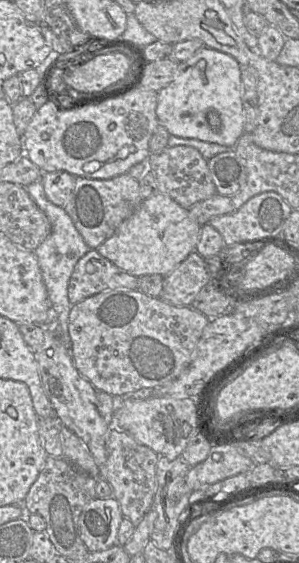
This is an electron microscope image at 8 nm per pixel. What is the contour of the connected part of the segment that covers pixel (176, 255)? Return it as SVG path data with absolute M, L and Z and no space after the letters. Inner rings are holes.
M158 192L142 200L139 207L96 250L135 277L166 276L191 252L196 251L201 227L191 218L188 209L181 207L168 195Z

